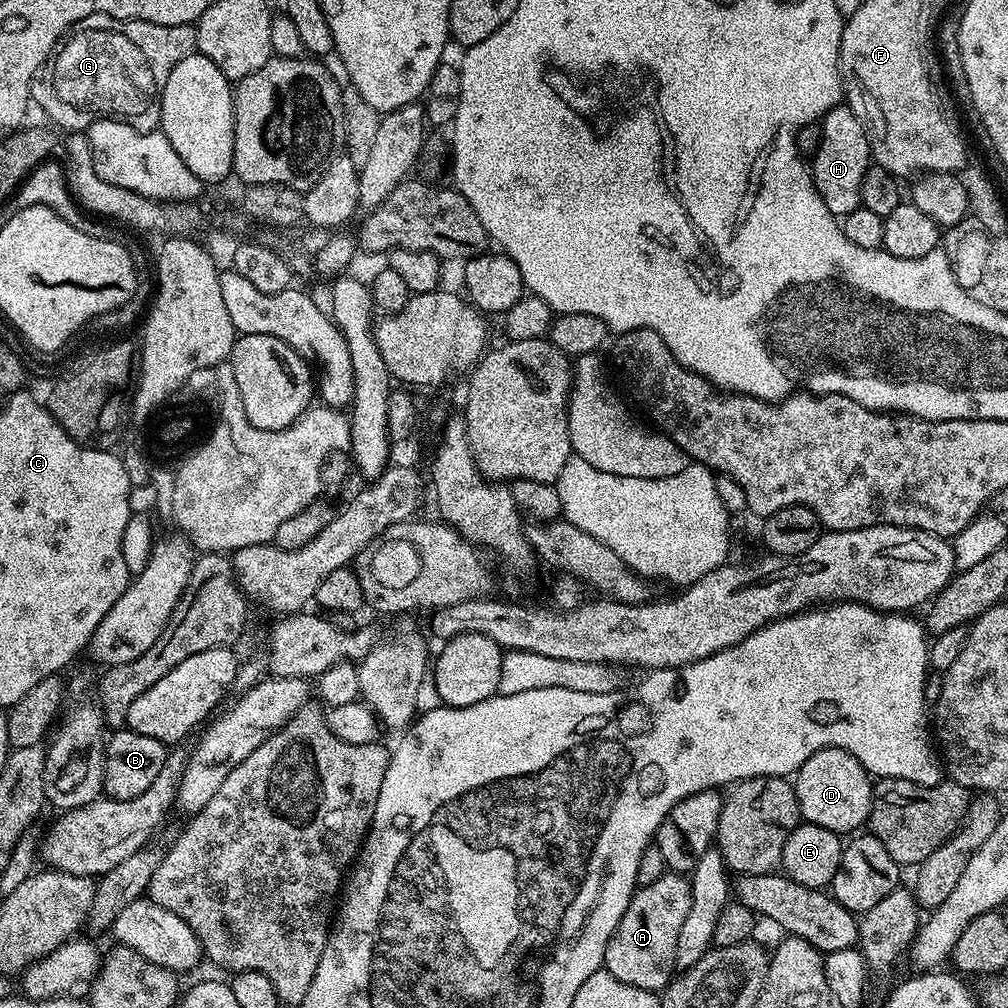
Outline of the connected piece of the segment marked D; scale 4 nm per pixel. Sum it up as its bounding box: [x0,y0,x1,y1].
[794,748,873,834]

